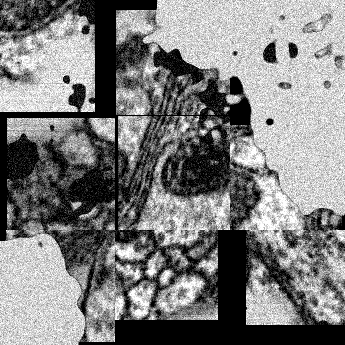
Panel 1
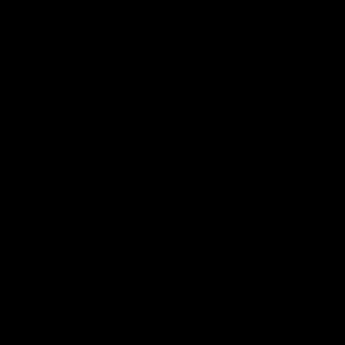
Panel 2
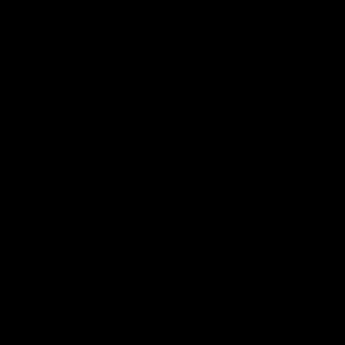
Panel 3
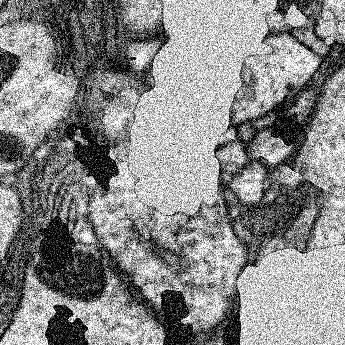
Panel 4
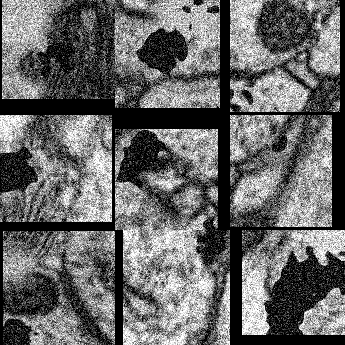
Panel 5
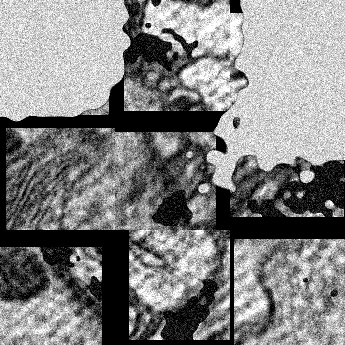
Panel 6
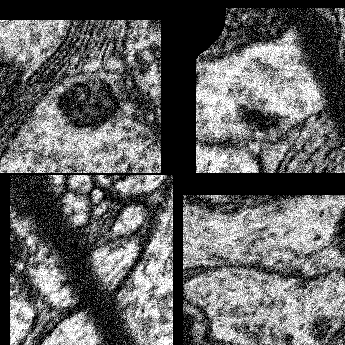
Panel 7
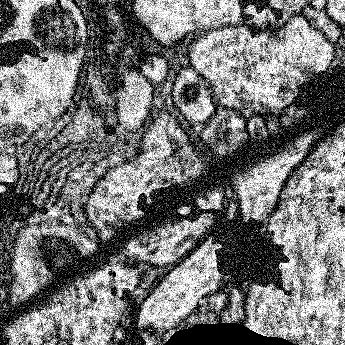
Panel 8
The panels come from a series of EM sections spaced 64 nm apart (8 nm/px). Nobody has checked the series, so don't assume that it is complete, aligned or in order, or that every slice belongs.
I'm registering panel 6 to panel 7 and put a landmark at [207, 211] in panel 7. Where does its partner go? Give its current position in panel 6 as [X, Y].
[193, 4]

